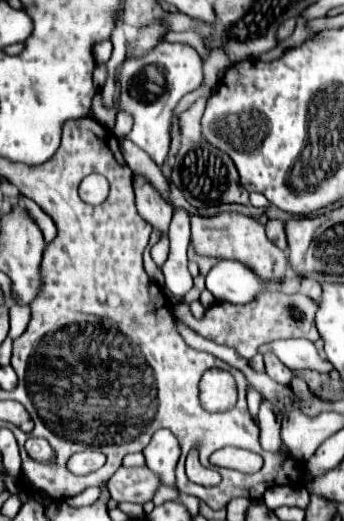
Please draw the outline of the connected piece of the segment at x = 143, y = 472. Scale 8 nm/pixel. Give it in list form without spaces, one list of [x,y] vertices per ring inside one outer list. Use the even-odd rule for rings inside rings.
[[[121,466],[109,482],[109,492],[115,502],[145,504],[153,498],[159,486],[161,478],[147,466],[135,466],[135,468]]]

